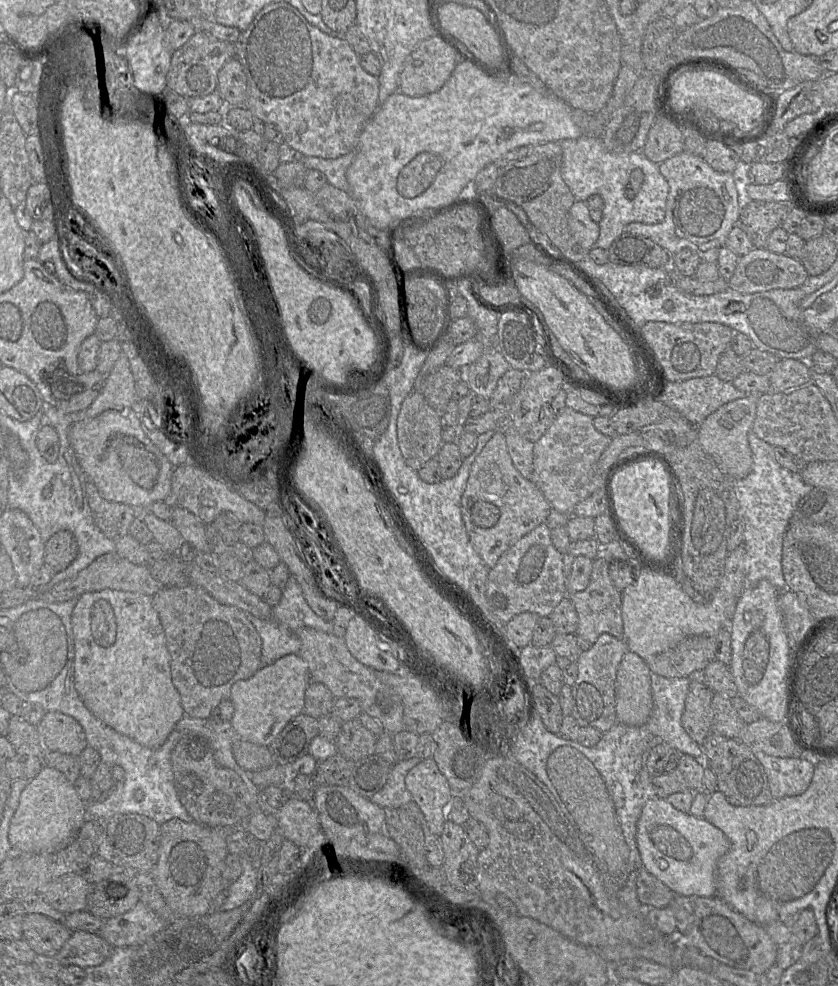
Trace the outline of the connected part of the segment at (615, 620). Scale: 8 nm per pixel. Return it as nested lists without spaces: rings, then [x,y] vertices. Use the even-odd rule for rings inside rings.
[[[603,556],[593,560],[589,585],[583,591],[569,594],[578,615],[578,627],[575,636],[580,652],[586,651],[603,633],[608,633],[619,640],[625,640],[622,620],[622,593],[612,583],[609,575],[610,561]]]

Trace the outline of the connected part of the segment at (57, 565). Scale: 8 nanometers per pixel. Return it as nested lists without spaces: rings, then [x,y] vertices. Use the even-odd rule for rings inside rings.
[[[68,530],[54,533],[44,544],[44,565],[53,574],[65,570],[78,554],[78,543]]]

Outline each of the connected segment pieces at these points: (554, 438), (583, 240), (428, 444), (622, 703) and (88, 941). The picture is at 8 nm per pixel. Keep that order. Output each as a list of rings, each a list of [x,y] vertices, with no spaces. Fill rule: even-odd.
[[[566,407],[559,416],[555,417],[551,426],[541,438],[534,443],[534,483],[553,509],[569,516],[573,515],[573,509],[579,502],[589,497],[596,490],[602,489],[603,492],[605,491],[605,479],[608,469],[604,474],[600,474],[598,460],[609,445],[611,438],[596,430],[593,419]]]
[[[574,201],[568,213],[570,233],[585,250],[592,249],[599,236],[599,225],[590,218],[589,210],[586,201]]]
[[[411,392],[403,401],[397,418],[397,439],[405,463],[418,471],[437,456],[442,442],[442,417],[426,401],[422,392]]]
[[[629,650],[618,665],[615,699],[619,723],[628,726],[646,723],[653,708],[651,670],[646,660]]]
[[[77,930],[72,931],[70,938],[55,955],[55,959],[62,966],[98,966],[109,957],[112,948],[99,933]]]

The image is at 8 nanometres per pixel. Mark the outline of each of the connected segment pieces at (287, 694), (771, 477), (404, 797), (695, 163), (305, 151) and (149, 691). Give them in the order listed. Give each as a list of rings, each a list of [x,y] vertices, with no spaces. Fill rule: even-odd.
[[[288,654],[273,664],[259,669],[251,678],[239,680],[232,685],[230,700],[234,706],[231,720],[237,737],[257,745],[269,747],[285,726],[304,711],[305,693],[311,683],[307,663],[298,654]]]
[[[752,431],[748,433],[748,443],[752,452],[752,469],[745,478],[735,481],[737,519],[743,521],[744,527],[747,588],[754,587],[760,580],[766,579],[778,591],[787,590],[782,571],[784,536],[799,501],[814,487],[806,484],[800,473],[780,466],[775,459],[773,446],[758,438]]]
[[[417,757],[398,761],[392,767],[386,784],[370,800],[385,810],[396,809],[411,802],[412,795],[406,788],[405,778],[410,769],[420,761]]]
[[[685,151],[663,161],[658,165],[658,169],[669,186],[663,221],[657,224],[629,223],[625,226],[623,233],[644,236],[671,255],[684,248],[689,248],[698,255],[701,262],[716,263],[719,250],[725,246],[730,230],[738,224],[739,212],[743,203],[742,192],[736,186],[733,174],[717,172],[701,156]]]
[[[285,1],[273,2],[263,7],[245,31],[242,31],[235,43],[235,57],[241,63],[247,77],[245,107],[255,119],[264,123],[275,124],[283,134],[284,142],[304,156],[326,159],[337,158],[354,149],[368,121],[379,105],[379,79],[366,72],[360,64],[359,56],[342,38],[329,36],[307,21],[307,19],[291,4]]]
[[[104,589],[82,594],[73,609],[74,685],[85,706],[105,724],[150,749],[159,748],[183,717],[181,696],[171,678],[171,656],[152,596]]]

